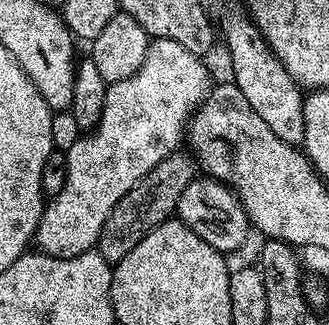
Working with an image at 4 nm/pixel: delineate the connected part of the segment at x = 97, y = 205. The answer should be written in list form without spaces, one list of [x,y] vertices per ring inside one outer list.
[[[152,38],[144,59],[140,61],[140,67],[126,80],[118,80],[108,86],[102,120],[94,133],[82,136],[63,155],[64,183],[57,194],[47,199],[34,233],[34,246],[36,244],[35,249],[39,253],[55,258],[73,258],[97,245],[102,226],[118,200],[163,158],[172,156],[177,149],[175,146],[185,137],[186,127],[194,111],[210,90],[204,61],[203,57],[182,48],[178,40]]]

